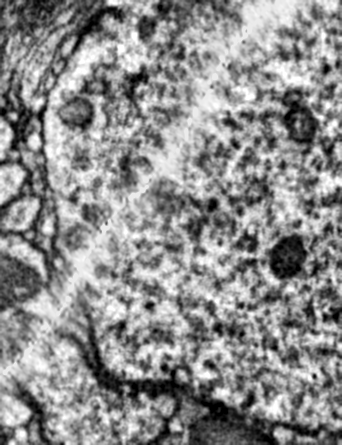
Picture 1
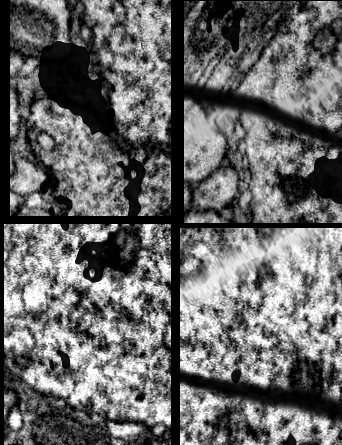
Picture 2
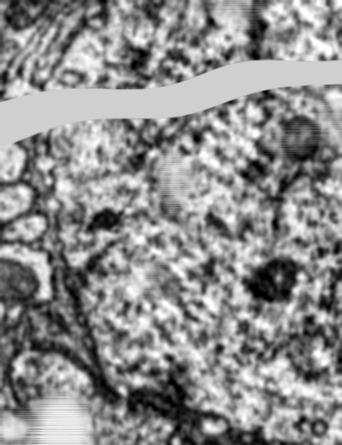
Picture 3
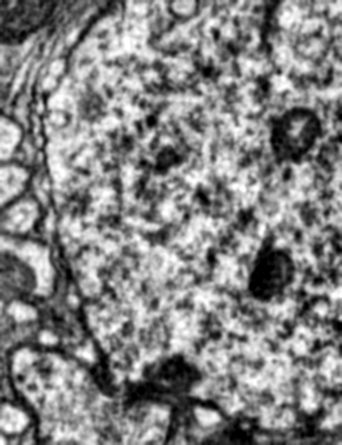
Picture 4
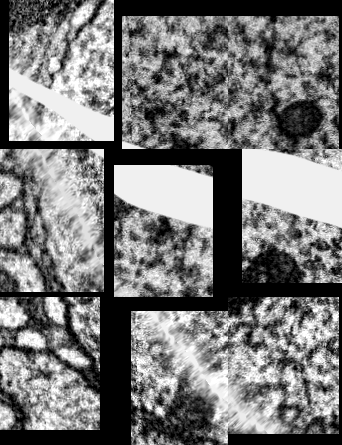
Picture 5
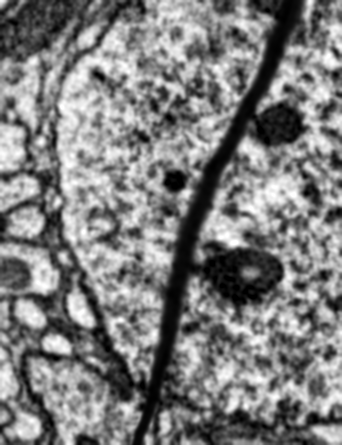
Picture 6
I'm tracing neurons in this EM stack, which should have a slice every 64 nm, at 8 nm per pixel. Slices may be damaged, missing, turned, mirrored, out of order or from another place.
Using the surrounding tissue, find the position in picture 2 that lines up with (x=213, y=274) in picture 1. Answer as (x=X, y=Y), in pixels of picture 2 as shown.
(x=52, y=258)

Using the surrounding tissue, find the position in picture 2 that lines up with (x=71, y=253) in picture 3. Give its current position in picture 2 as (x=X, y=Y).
(x=89, y=0)

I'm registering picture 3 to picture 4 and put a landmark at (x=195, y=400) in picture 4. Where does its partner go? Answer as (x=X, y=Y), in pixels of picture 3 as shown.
(x=198, y=411)

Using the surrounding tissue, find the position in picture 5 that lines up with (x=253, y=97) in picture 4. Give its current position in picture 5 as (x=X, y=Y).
(x=252, y=92)

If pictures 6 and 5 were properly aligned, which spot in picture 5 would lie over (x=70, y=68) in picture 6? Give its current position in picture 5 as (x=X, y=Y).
(x=67, y=45)

